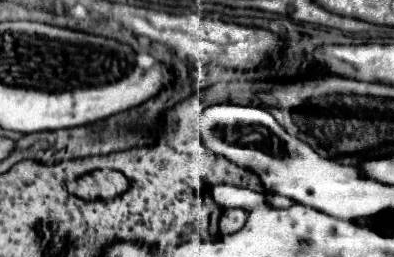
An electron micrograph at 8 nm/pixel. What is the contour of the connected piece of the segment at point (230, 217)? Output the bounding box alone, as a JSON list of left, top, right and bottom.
[219,208,247,234]

